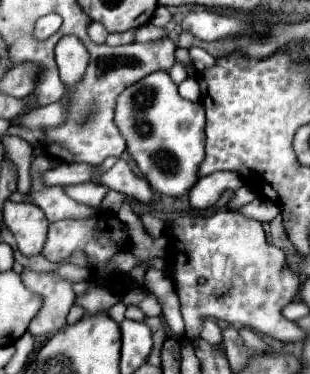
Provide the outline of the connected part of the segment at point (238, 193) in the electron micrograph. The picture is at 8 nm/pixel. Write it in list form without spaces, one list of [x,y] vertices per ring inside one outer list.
[[[241,186],[241,188],[237,188],[237,190],[235,190],[235,194],[231,196],[231,200],[229,200],[227,208],[229,208],[231,212],[235,212],[235,208],[241,208],[243,204],[251,202],[255,197],[256,194],[251,189],[247,186]]]

